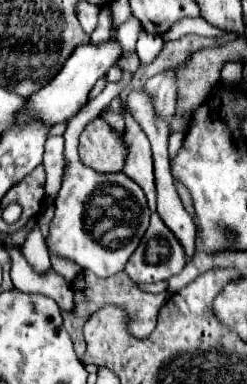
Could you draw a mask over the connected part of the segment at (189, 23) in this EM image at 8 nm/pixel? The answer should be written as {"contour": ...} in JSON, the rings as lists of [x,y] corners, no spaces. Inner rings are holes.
{"contour":[[[183,18],[179,20],[167,34],[163,34],[163,40],[177,40],[185,34],[199,34],[199,36],[207,36],[207,38],[221,38],[225,32],[211,26],[209,22],[205,22],[203,18]]]}

